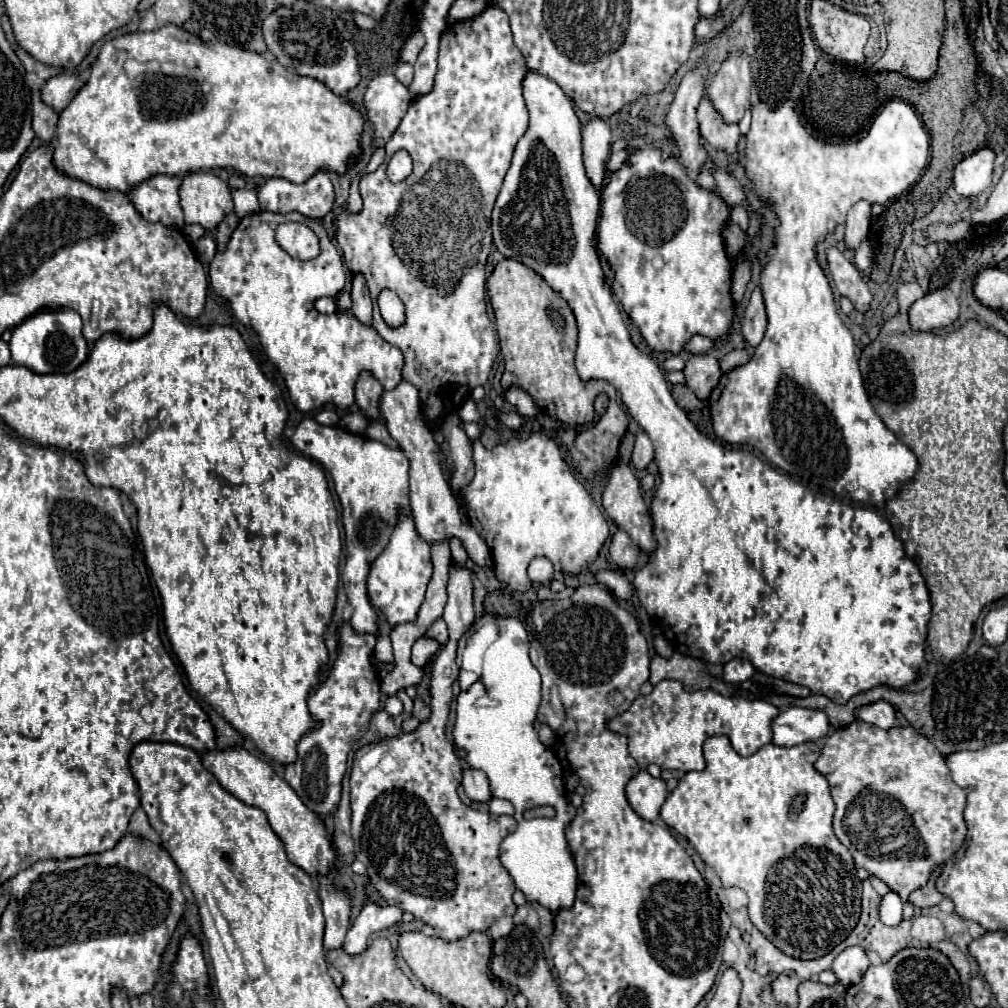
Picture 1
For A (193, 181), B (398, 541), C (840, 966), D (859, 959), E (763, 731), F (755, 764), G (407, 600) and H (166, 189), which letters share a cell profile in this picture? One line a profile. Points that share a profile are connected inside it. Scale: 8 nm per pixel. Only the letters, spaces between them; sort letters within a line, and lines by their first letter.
A
B G
C D
E
F
H

